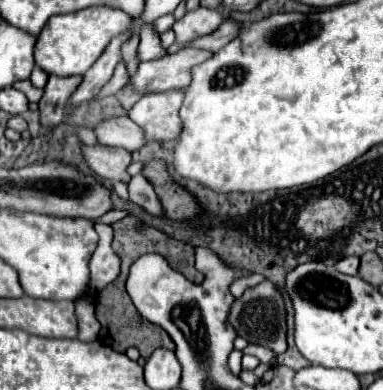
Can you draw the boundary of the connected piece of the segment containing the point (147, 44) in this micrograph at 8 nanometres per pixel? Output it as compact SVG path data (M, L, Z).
M141 24L141 44L137 48L137 58L139 62L143 60L159 60L167 54L167 50L161 46L159 32L155 30L153 24Z

